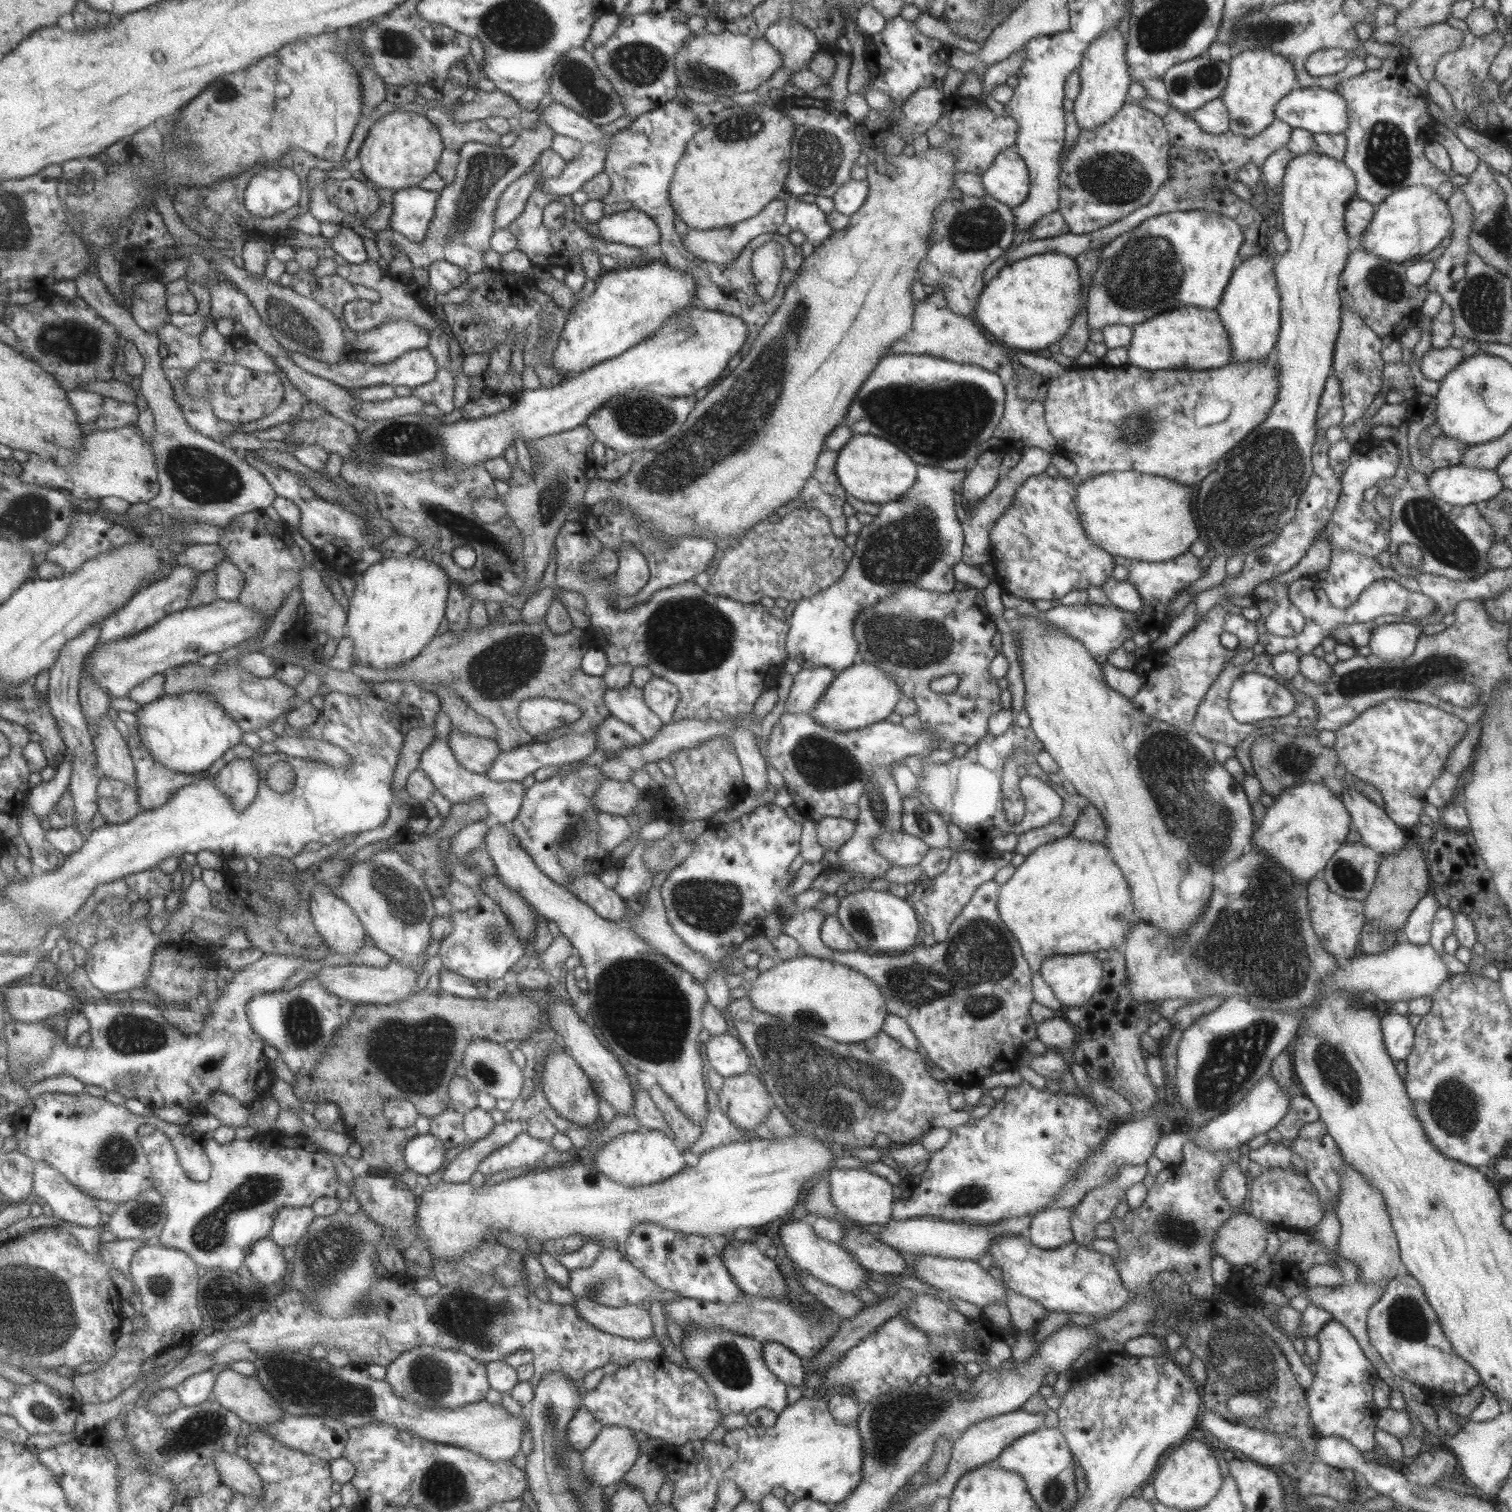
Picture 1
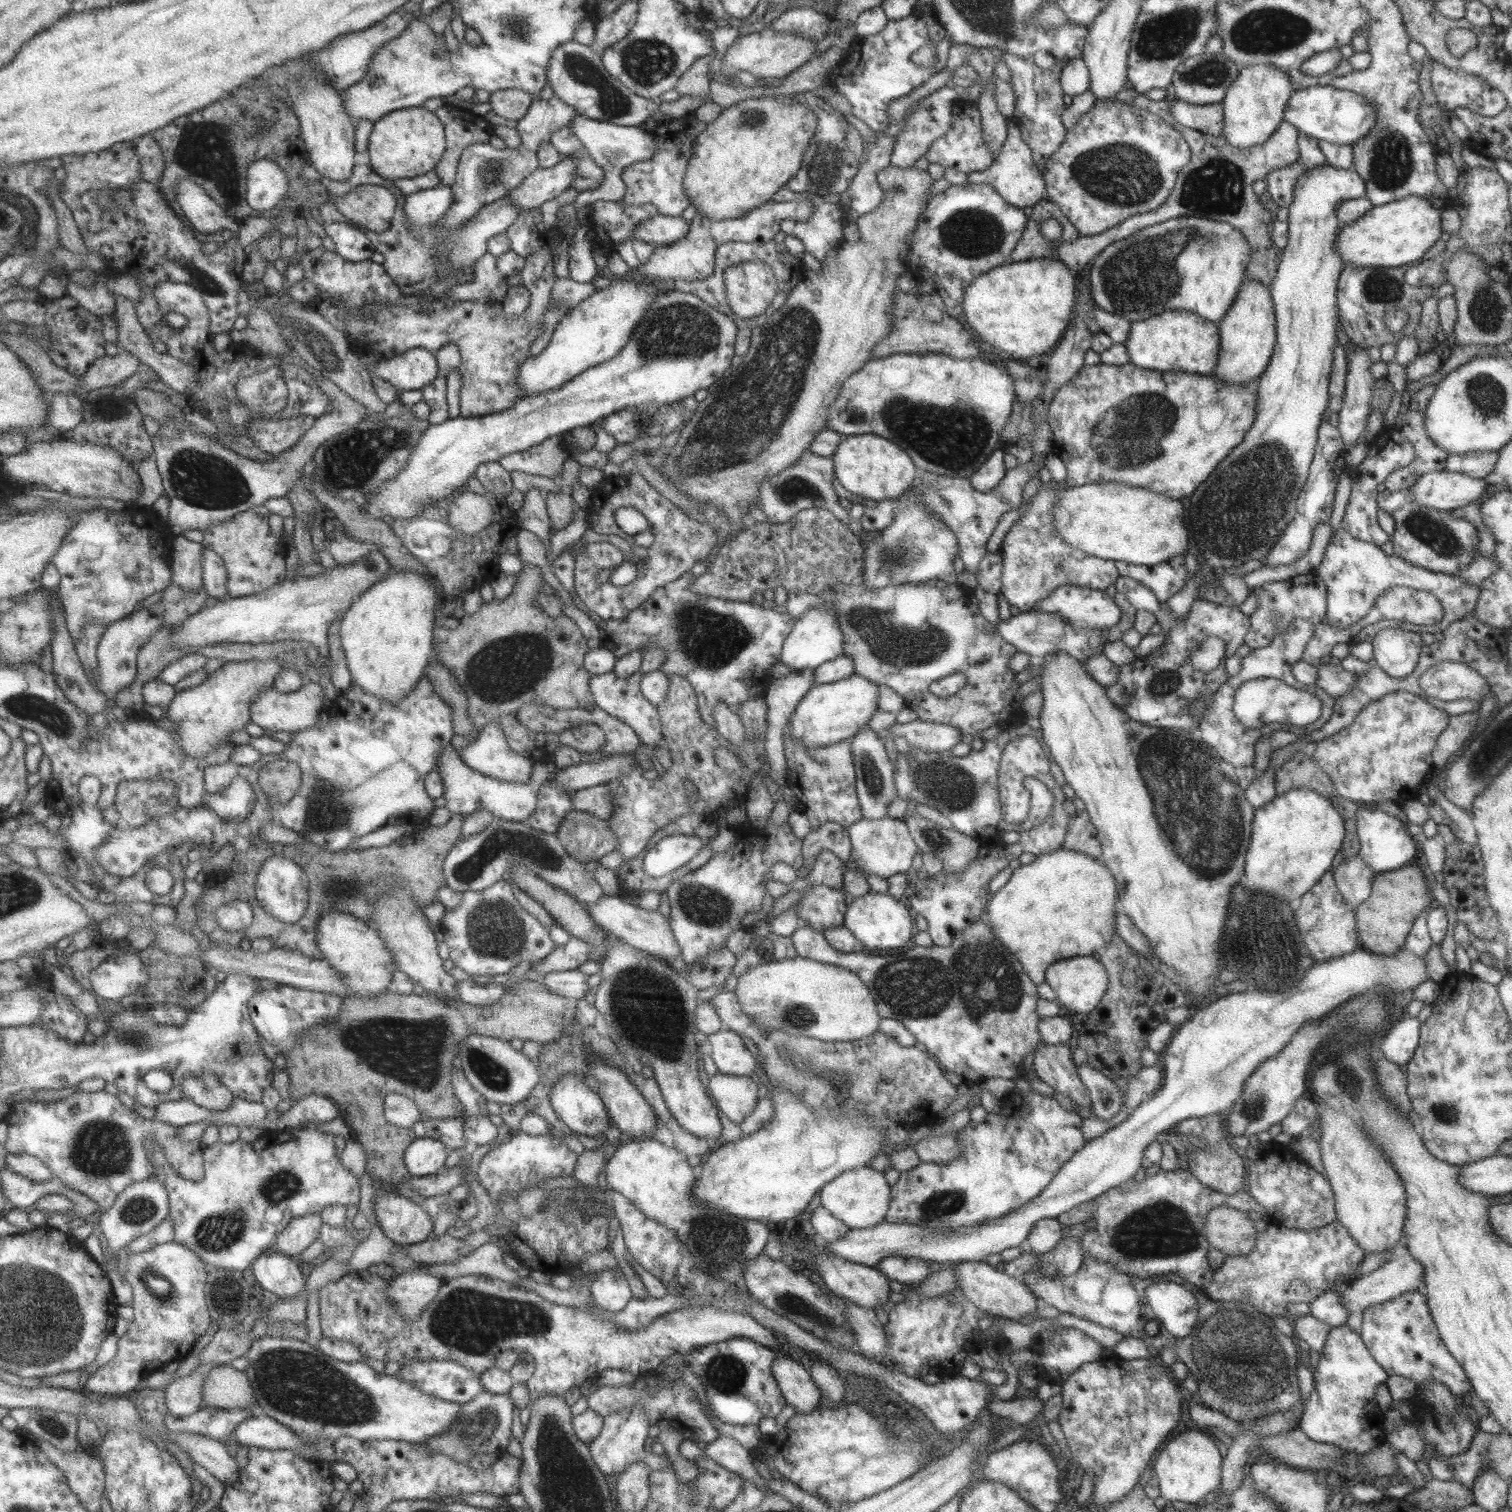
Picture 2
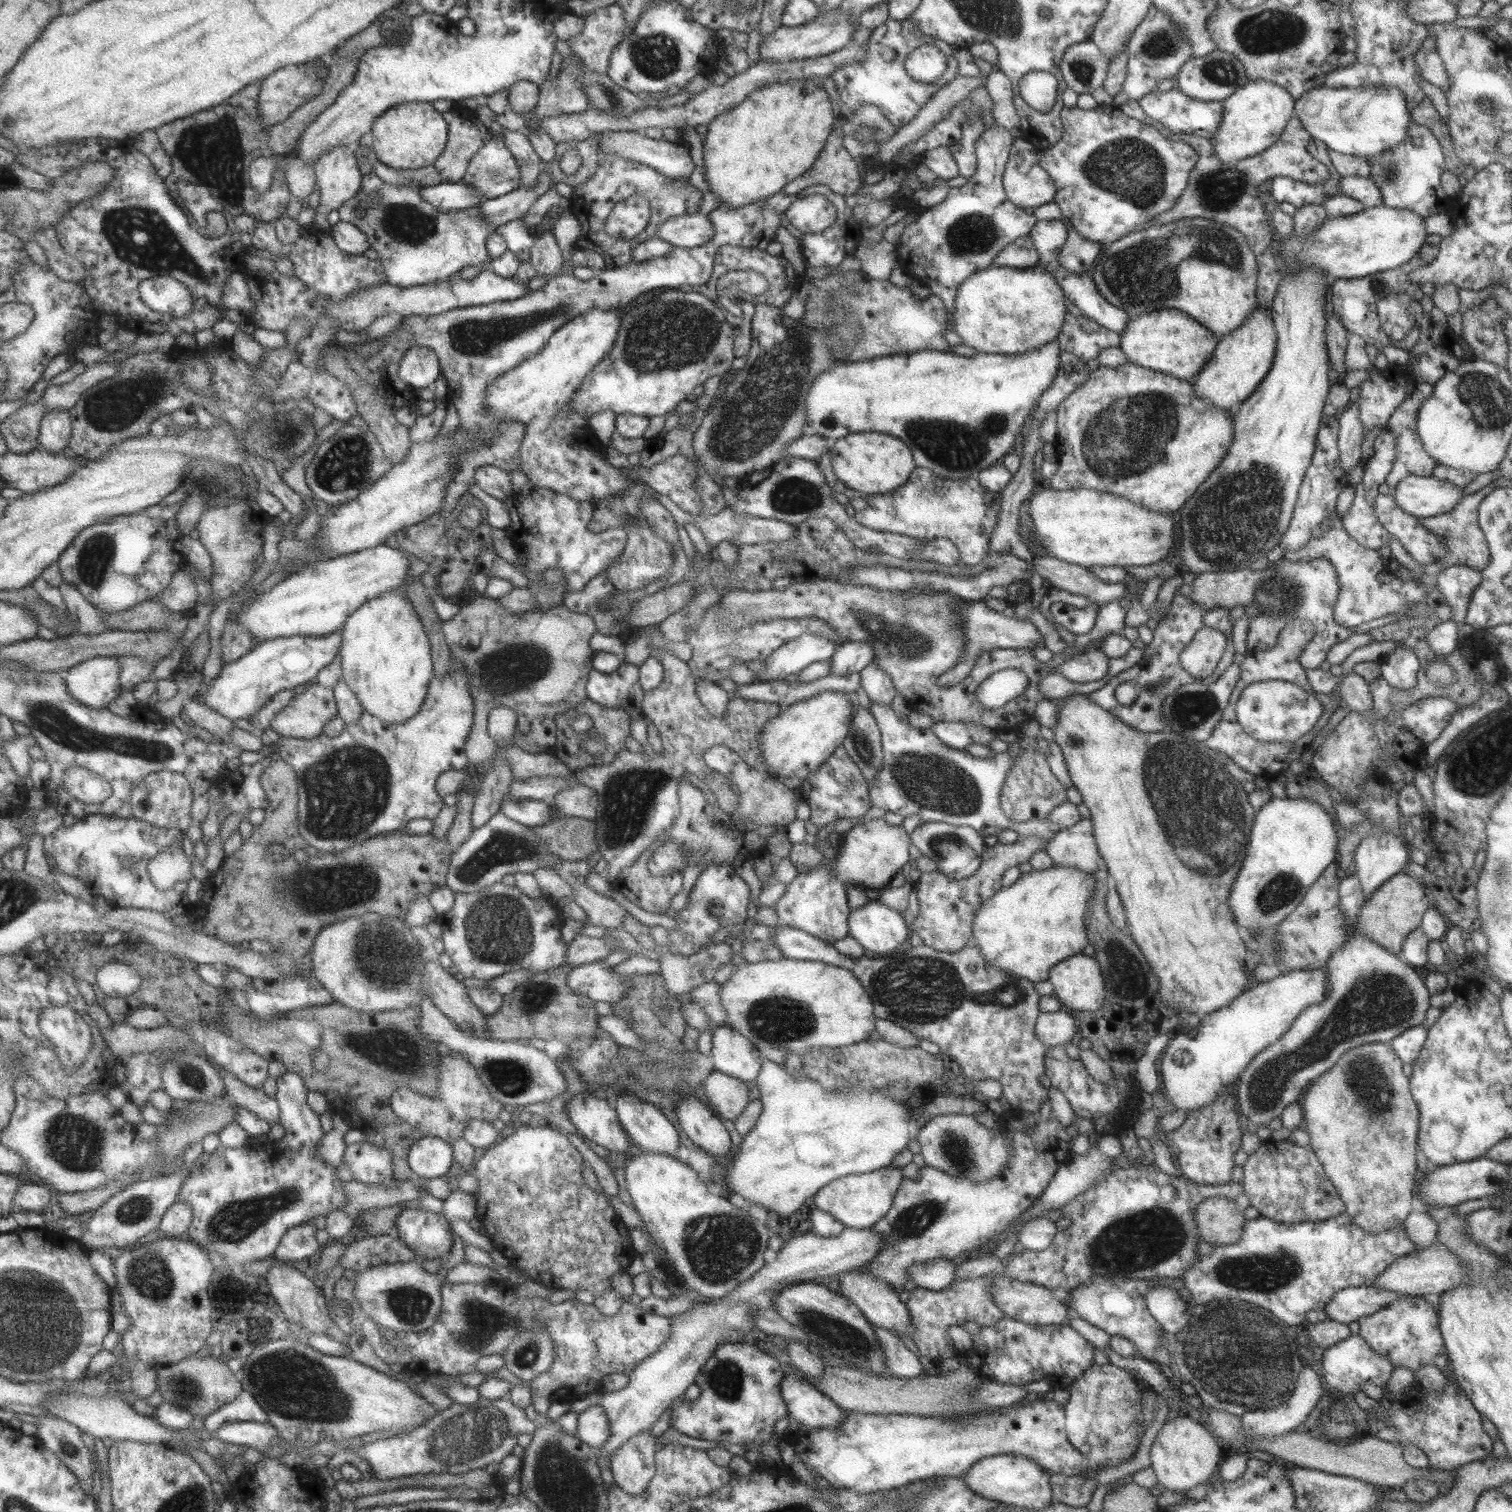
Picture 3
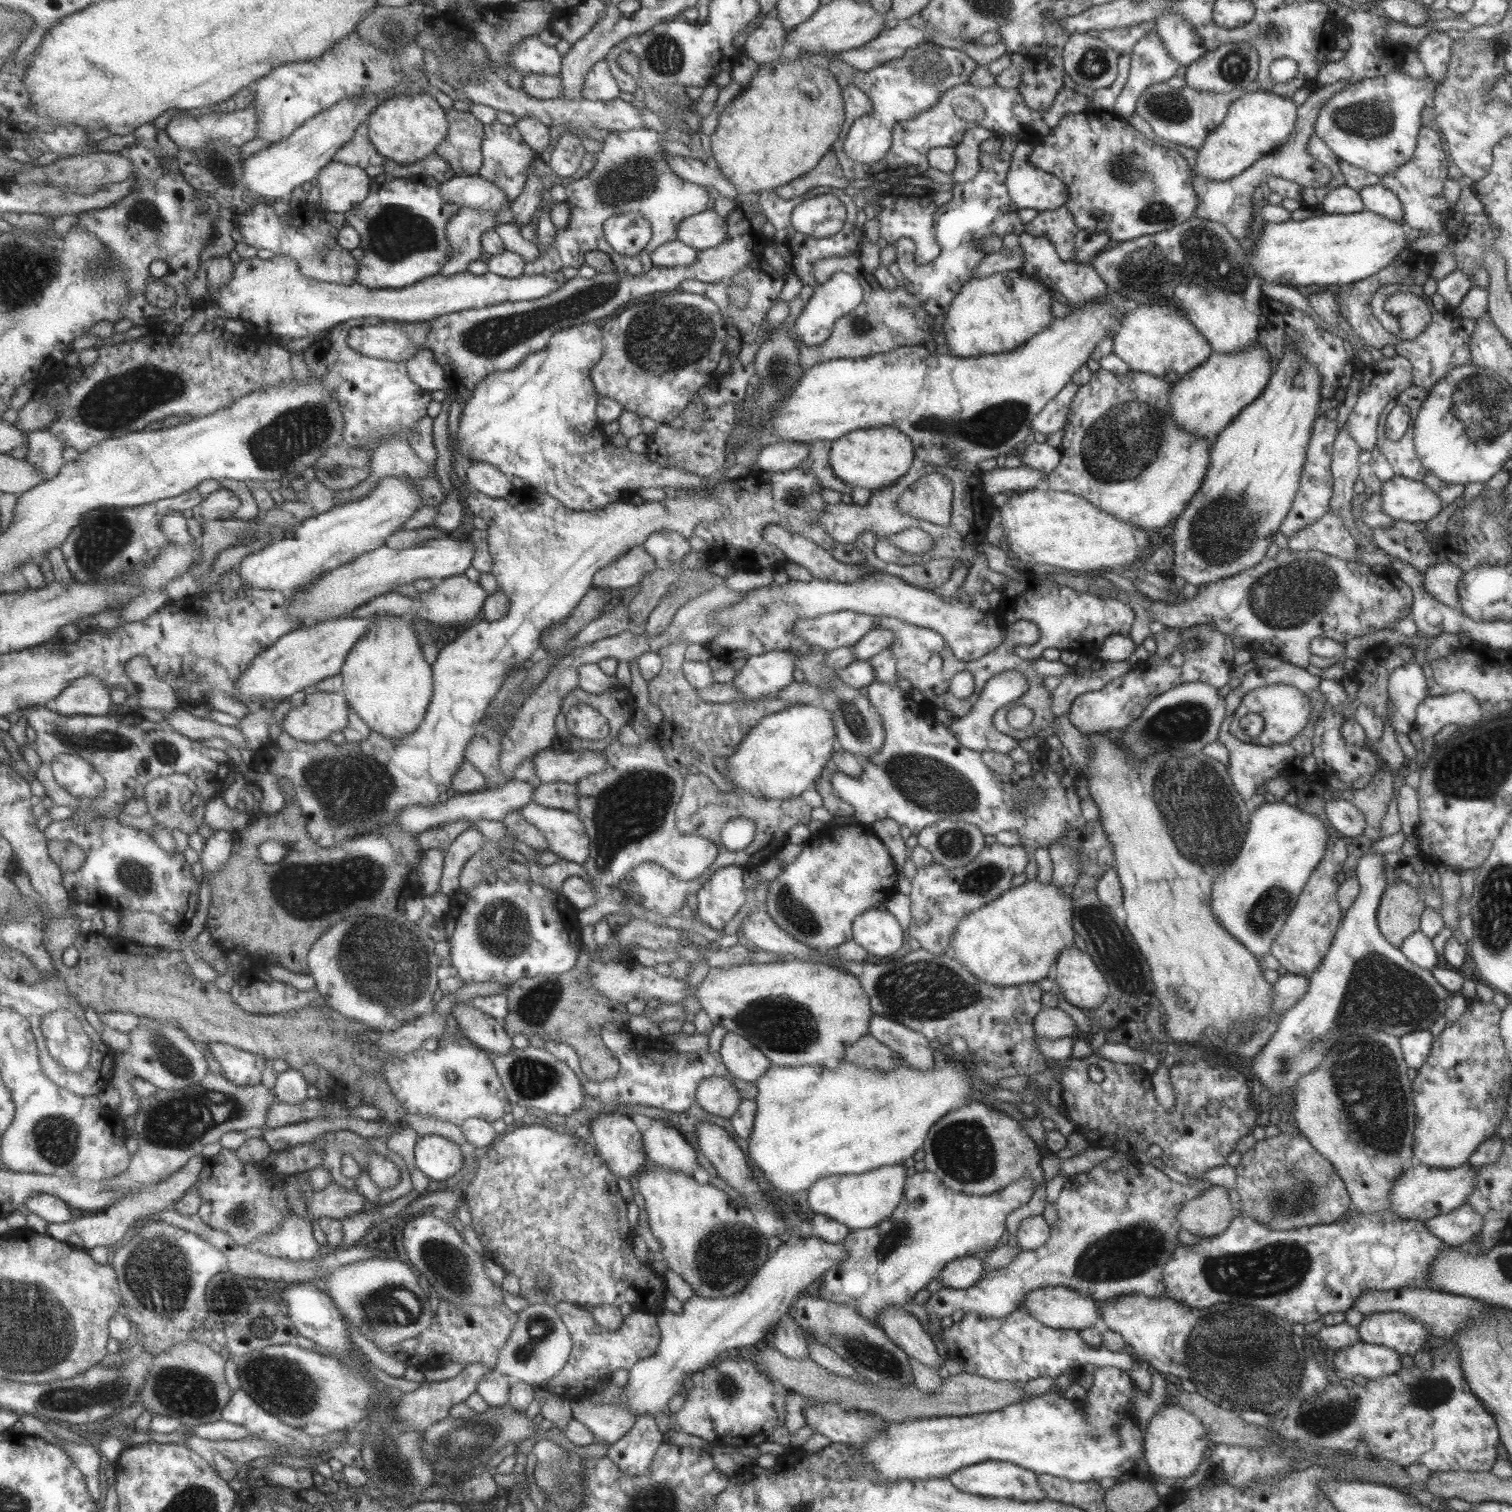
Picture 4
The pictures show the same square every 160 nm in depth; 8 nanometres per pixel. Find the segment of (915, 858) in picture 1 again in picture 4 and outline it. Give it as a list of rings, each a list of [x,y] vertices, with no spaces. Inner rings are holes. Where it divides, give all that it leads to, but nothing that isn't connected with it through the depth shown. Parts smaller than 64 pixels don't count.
[[[854,821],[839,825],[826,823],[803,843],[797,858],[791,864],[782,866],[777,878],[769,881],[763,909],[793,939],[814,949],[833,951],[833,948],[852,938],[855,916],[883,904],[897,891],[897,874],[889,849],[870,830],[870,825]]]

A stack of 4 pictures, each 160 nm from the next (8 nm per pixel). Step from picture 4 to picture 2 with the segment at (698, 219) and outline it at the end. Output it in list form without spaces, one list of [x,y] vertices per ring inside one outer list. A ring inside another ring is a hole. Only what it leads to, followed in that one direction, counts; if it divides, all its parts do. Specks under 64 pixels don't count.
[[[657,213],[639,222],[631,236],[653,246],[667,245],[684,237],[688,231],[688,222],[681,216],[665,216]]]

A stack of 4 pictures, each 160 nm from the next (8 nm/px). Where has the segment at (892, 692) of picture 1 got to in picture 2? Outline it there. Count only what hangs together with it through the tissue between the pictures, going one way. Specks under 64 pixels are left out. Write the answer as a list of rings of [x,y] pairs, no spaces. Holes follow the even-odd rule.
[[[853,673],[847,678],[842,678],[827,684],[813,685],[801,697],[795,707],[793,716],[789,720],[789,736],[794,741],[805,747],[824,747],[836,742],[851,739],[867,726],[873,712],[878,710],[879,689],[878,685],[858,674]]]

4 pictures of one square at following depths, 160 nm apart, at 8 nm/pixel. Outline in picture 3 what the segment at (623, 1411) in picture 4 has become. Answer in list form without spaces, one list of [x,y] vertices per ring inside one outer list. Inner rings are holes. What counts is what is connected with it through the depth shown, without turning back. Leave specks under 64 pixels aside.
[[[599,1405],[578,1412],[575,1436],[581,1442],[599,1448],[609,1435],[606,1414]]]

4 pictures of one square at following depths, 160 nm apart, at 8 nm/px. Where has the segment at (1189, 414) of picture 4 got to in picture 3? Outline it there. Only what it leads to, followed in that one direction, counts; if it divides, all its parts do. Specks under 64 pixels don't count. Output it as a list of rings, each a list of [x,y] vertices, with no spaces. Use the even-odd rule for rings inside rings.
[[[1257,305],[1231,332],[1218,338],[1211,358],[1190,381],[1193,392],[1206,403],[1225,409],[1231,414],[1237,412],[1241,403],[1253,392],[1271,368],[1276,349],[1276,332],[1270,308]]]

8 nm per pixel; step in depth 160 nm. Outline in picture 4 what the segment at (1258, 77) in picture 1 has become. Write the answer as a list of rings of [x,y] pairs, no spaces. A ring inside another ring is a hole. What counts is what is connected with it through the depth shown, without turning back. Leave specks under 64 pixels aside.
[[[1272,91],[1243,93],[1233,104],[1229,104],[1224,120],[1214,129],[1197,150],[1196,163],[1190,169],[1192,176],[1205,180],[1229,180],[1251,167],[1257,159],[1277,150],[1293,134],[1296,109],[1291,98],[1282,97]]]

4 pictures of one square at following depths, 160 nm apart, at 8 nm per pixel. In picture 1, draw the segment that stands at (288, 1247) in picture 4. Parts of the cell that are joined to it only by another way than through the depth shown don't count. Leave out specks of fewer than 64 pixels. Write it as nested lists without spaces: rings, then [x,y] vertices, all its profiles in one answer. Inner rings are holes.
[[[312,1207],[284,1208],[277,1216],[271,1236],[279,1246],[296,1246],[315,1218],[317,1216]]]

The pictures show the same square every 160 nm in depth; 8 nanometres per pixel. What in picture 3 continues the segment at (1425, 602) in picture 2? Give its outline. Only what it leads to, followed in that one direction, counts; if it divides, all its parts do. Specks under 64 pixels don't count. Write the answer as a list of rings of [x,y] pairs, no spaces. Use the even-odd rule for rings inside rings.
[[[1282,557],[1262,570],[1249,568],[1231,572],[1200,572],[1194,575],[1189,600],[1197,604],[1199,610],[1203,612],[1217,607],[1227,607],[1231,610],[1235,604],[1241,604],[1248,622],[1246,654],[1269,650],[1275,646],[1279,632],[1287,626],[1288,622],[1291,622],[1293,618],[1303,620],[1309,626],[1313,626],[1313,637],[1305,644],[1305,649],[1301,650],[1297,662],[1304,670],[1311,670],[1318,668],[1325,661],[1325,655],[1333,646],[1332,644],[1345,640],[1354,633],[1368,633],[1373,628],[1399,620],[1399,614],[1395,613],[1363,623],[1355,629],[1341,627],[1333,621],[1333,606],[1337,602],[1340,590],[1334,568],[1325,557],[1295,562]]]

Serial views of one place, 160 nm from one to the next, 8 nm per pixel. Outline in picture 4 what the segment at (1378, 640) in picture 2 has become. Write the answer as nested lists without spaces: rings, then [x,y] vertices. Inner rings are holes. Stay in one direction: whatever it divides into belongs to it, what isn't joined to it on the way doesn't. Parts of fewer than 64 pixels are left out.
[[[1405,662],[1388,676],[1388,700],[1393,703],[1394,714],[1390,724],[1394,732],[1408,734],[1413,729],[1415,709],[1427,695],[1422,668],[1415,662]]]

